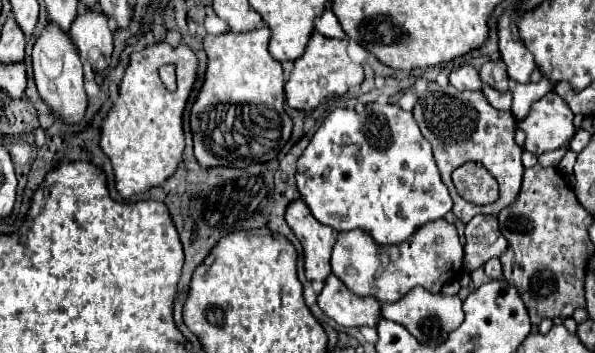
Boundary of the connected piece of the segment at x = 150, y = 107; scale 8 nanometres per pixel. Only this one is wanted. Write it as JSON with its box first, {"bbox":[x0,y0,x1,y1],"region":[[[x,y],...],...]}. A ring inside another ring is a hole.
{"bbox":[101,42,199,198],"region":[[[159,42],[131,54],[131,62],[119,86],[119,100],[105,118],[101,134],[101,148],[111,158],[117,190],[123,198],[137,196],[163,184],[183,162],[183,112],[197,80],[197,68],[199,60],[187,44],[173,48],[167,42]],[[163,64],[177,66],[175,92],[169,92],[159,78],[159,68]]]}

